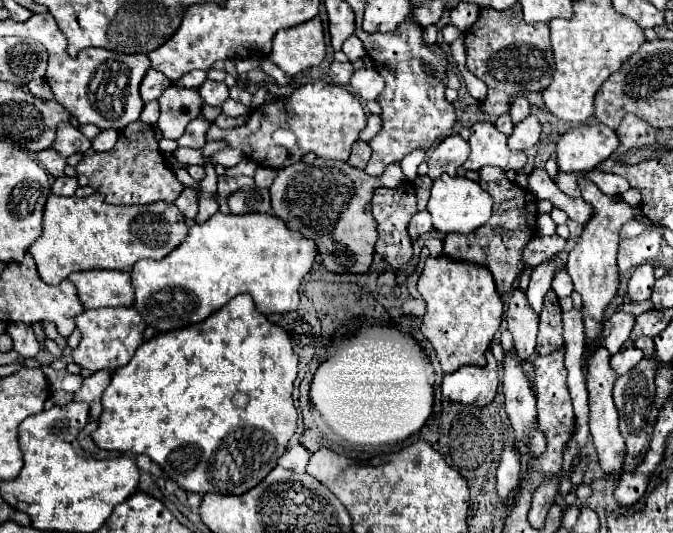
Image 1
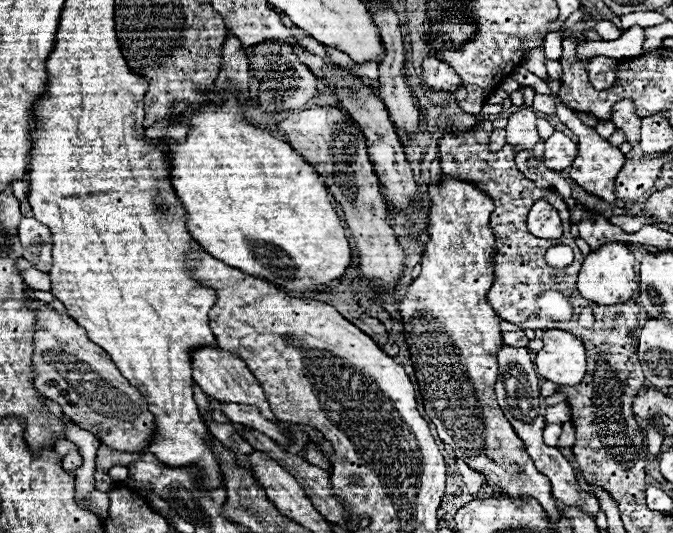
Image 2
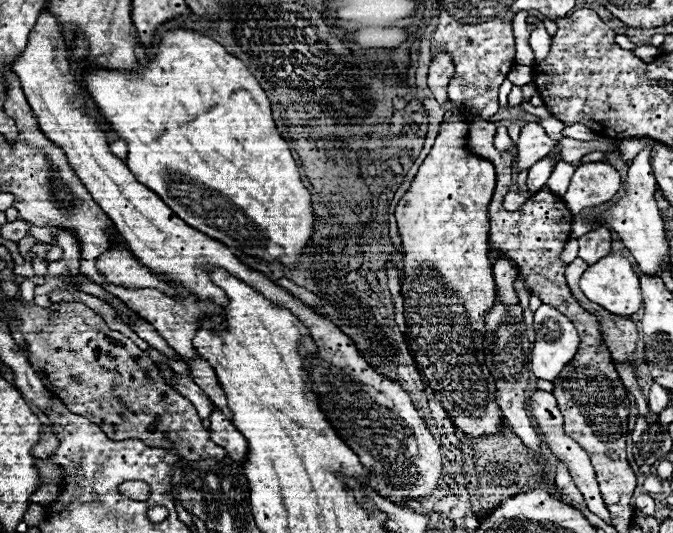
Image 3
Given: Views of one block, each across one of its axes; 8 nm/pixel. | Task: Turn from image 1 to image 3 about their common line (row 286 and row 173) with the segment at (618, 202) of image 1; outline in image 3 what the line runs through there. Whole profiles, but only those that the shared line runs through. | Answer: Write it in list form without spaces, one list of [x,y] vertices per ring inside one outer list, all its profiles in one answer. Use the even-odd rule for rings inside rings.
[[[588,162],[576,168],[568,192],[562,196],[566,208],[578,214],[582,208],[608,202],[620,188],[620,174],[606,162]]]

